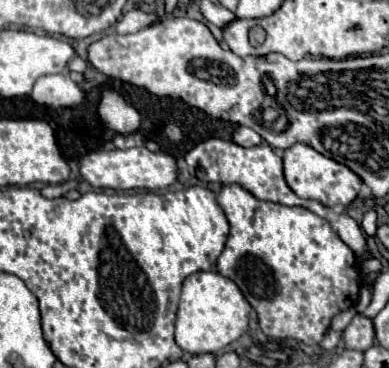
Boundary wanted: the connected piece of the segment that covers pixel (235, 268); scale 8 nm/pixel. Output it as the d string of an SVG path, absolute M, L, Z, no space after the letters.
M240 184L224 186L218 192L218 204L230 222L228 242L216 264L218 272L242 290L248 304L256 310L260 328L266 336L276 340L292 338L308 346L316 346L322 340L322 334L330 328L334 314L354 306L360 294L362 278L352 250L338 238L330 224L314 212L300 206L290 208L274 202L262 202Z

